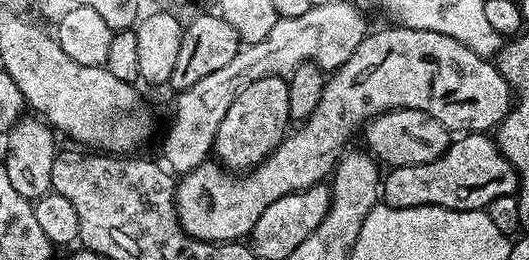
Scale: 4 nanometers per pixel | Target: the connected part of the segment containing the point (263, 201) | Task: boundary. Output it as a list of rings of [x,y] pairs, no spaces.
[[[390,26],[391,28],[383,28],[380,32],[372,31],[361,42],[361,46],[357,46],[357,50],[353,50],[353,54],[349,54],[349,62],[345,62],[340,68],[334,69],[326,77],[321,100],[317,102],[317,106],[309,118],[305,118],[298,126],[292,127],[279,145],[256,167],[242,174],[232,174],[228,169],[224,168],[218,162],[205,162],[201,166],[194,168],[192,172],[182,173],[178,177],[175,186],[175,213],[181,222],[181,226],[185,230],[187,236],[192,236],[198,240],[205,240],[208,244],[226,244],[228,242],[239,242],[244,238],[250,237],[253,226],[257,226],[257,218],[261,218],[261,214],[265,214],[265,209],[273,206],[273,202],[277,202],[277,198],[285,198],[285,194],[290,192],[300,192],[306,188],[312,188],[315,184],[324,183],[335,171],[335,164],[339,161],[339,157],[343,155],[348,147],[347,142],[355,131],[362,129],[364,125],[380,116],[383,112],[391,112],[395,108],[412,108],[413,110],[421,110],[425,114],[429,114],[433,118],[437,118],[437,122],[441,122],[455,134],[470,134],[473,132],[490,133],[499,127],[499,123],[509,114],[513,103],[513,93],[507,84],[507,80],[500,74],[498,67],[490,59],[478,56],[473,50],[469,50],[469,46],[465,46],[461,42],[457,42],[453,38],[449,38],[445,34],[437,34],[429,30],[413,30],[412,28],[404,28],[402,26]]]

